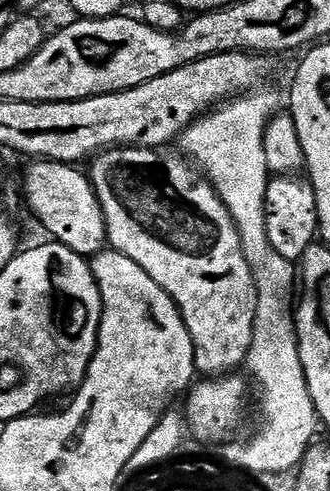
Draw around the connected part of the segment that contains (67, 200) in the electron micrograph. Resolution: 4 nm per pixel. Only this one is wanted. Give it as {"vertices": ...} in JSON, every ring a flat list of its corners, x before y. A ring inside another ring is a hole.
{"vertices":[[37,159,32,164,25,173,25,197,38,223,53,236,50,238,86,259,106,248,109,239,107,223,88,172,81,170,80,173,76,164,63,161]]}

